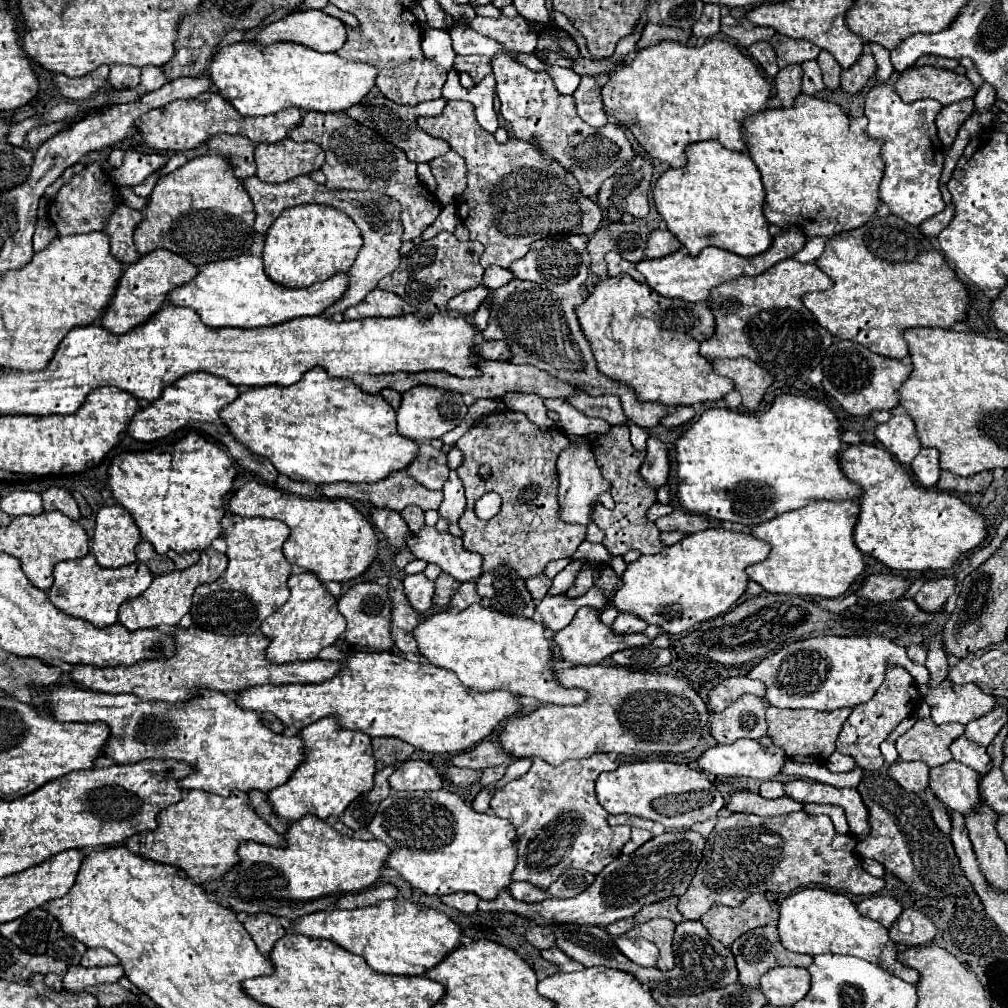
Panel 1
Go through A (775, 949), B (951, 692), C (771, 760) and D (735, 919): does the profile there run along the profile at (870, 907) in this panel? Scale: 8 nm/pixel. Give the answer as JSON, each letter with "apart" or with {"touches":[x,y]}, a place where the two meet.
{"A":"apart","B":"apart","C":"apart","D":"apart"}

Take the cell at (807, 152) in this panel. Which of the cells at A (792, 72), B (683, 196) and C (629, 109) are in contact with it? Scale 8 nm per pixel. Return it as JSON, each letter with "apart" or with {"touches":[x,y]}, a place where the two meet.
{"A":{"touches":[794,102]},"B":{"touches":[762,184]},"C":{"touches":[743,126]}}

